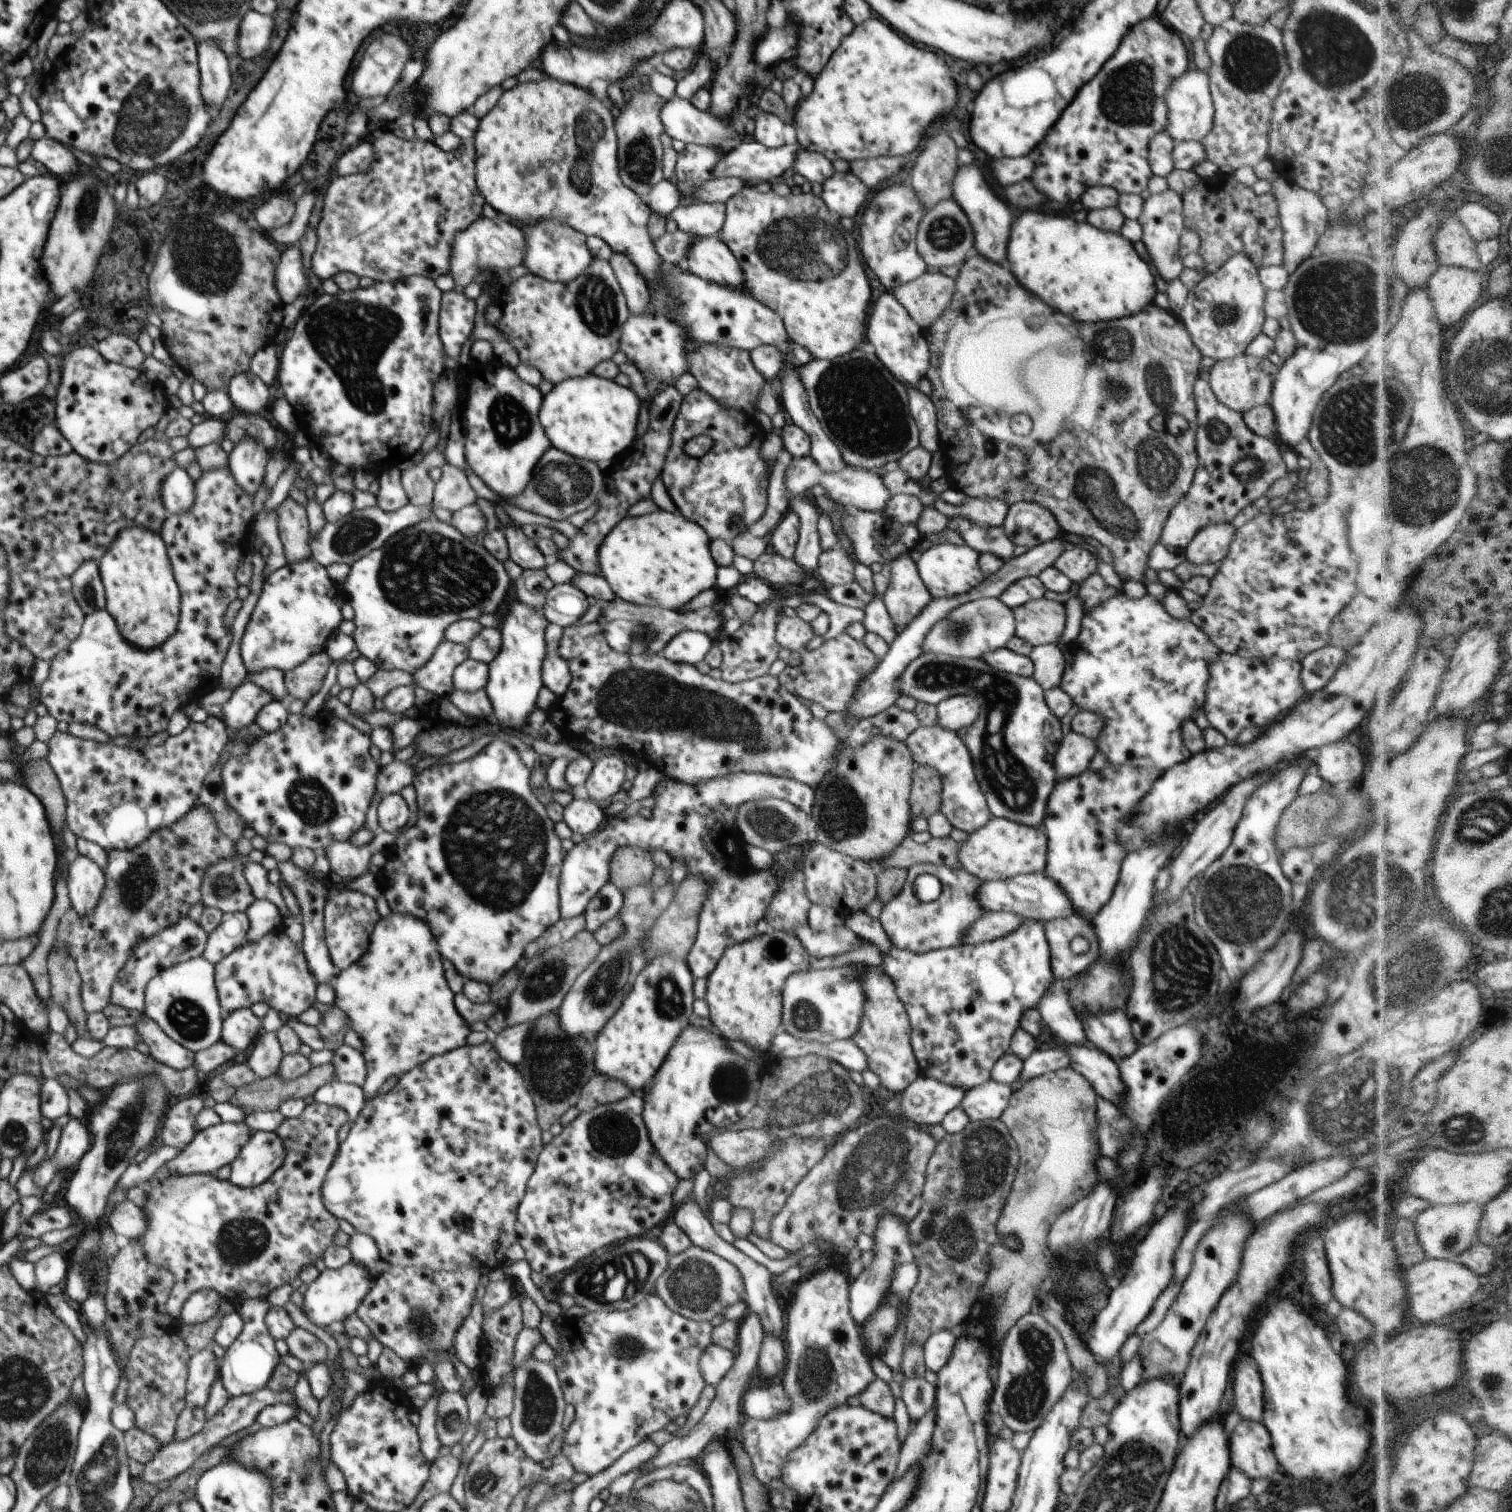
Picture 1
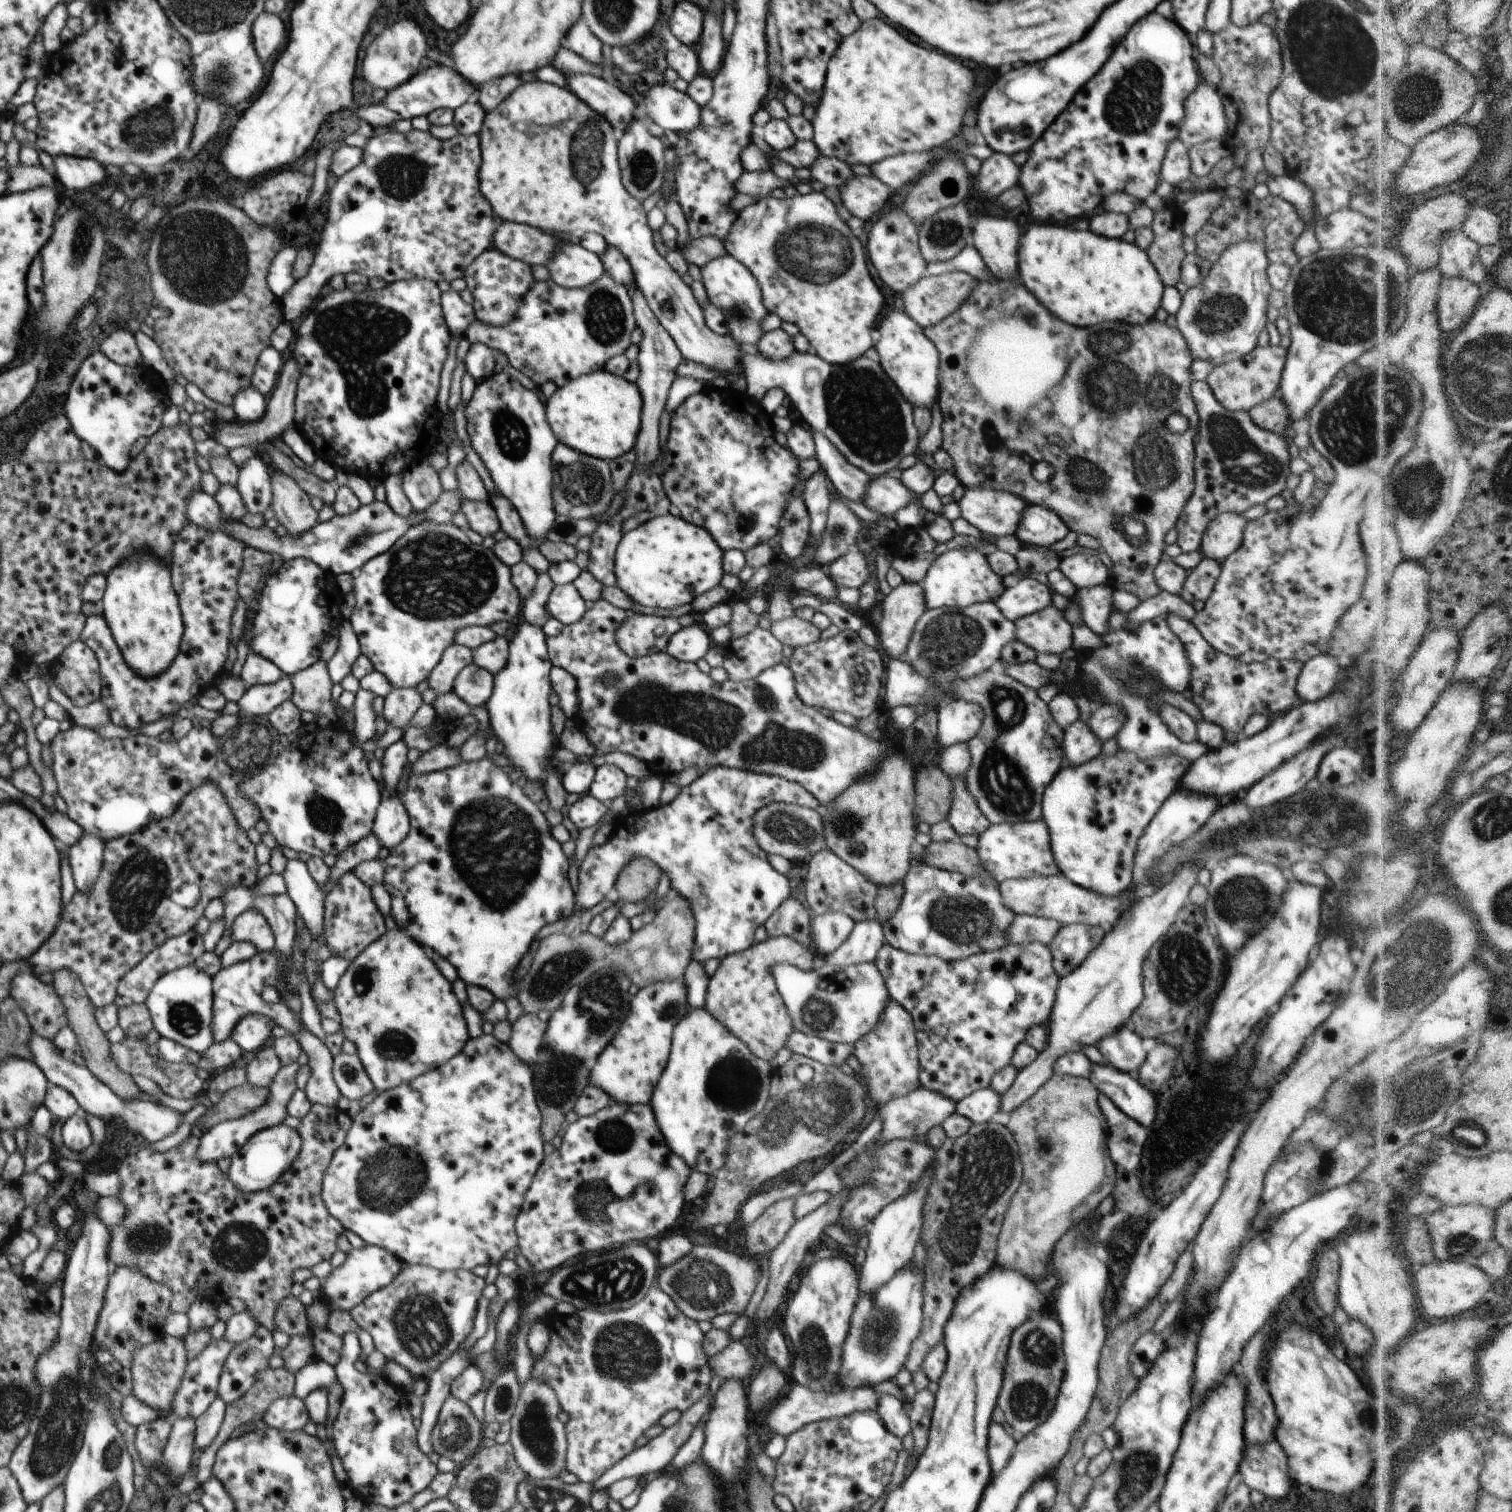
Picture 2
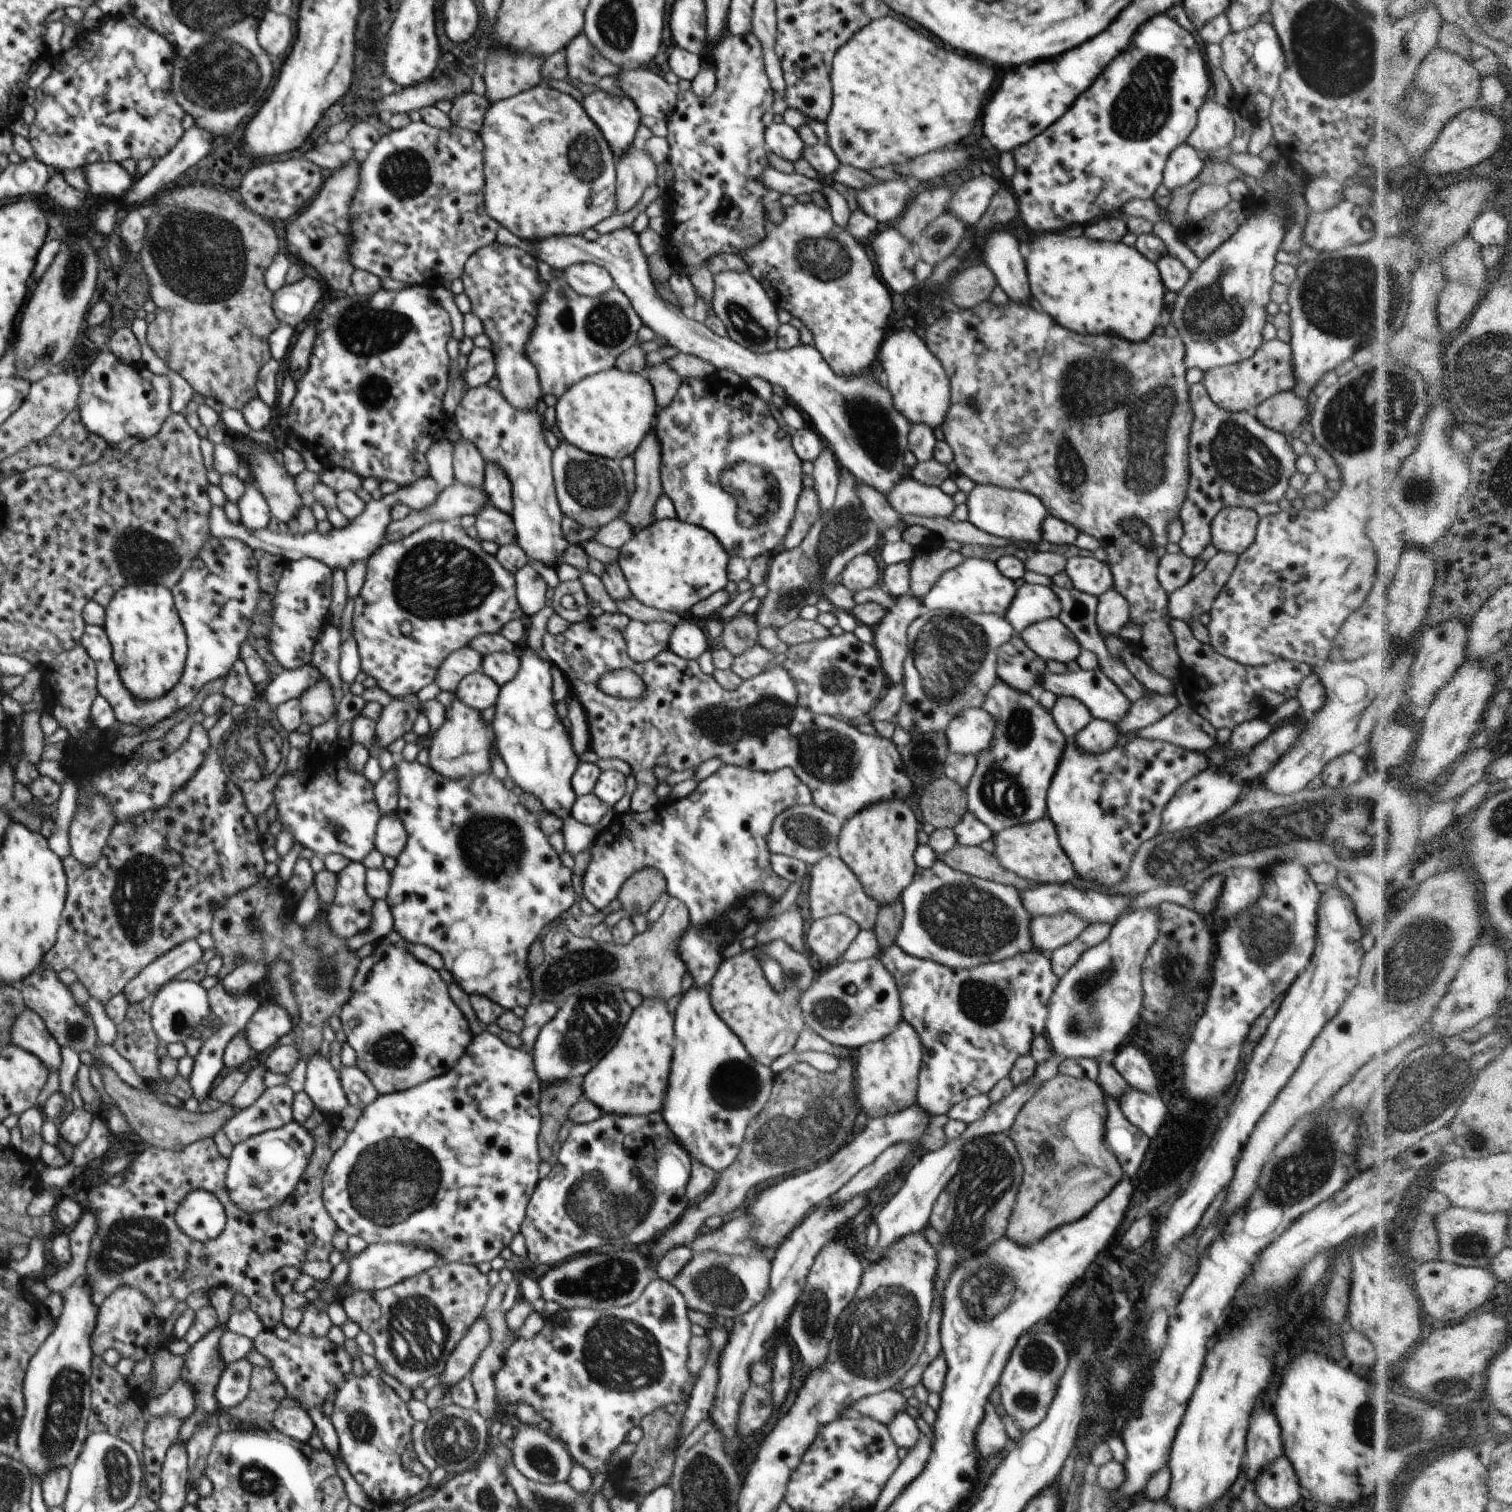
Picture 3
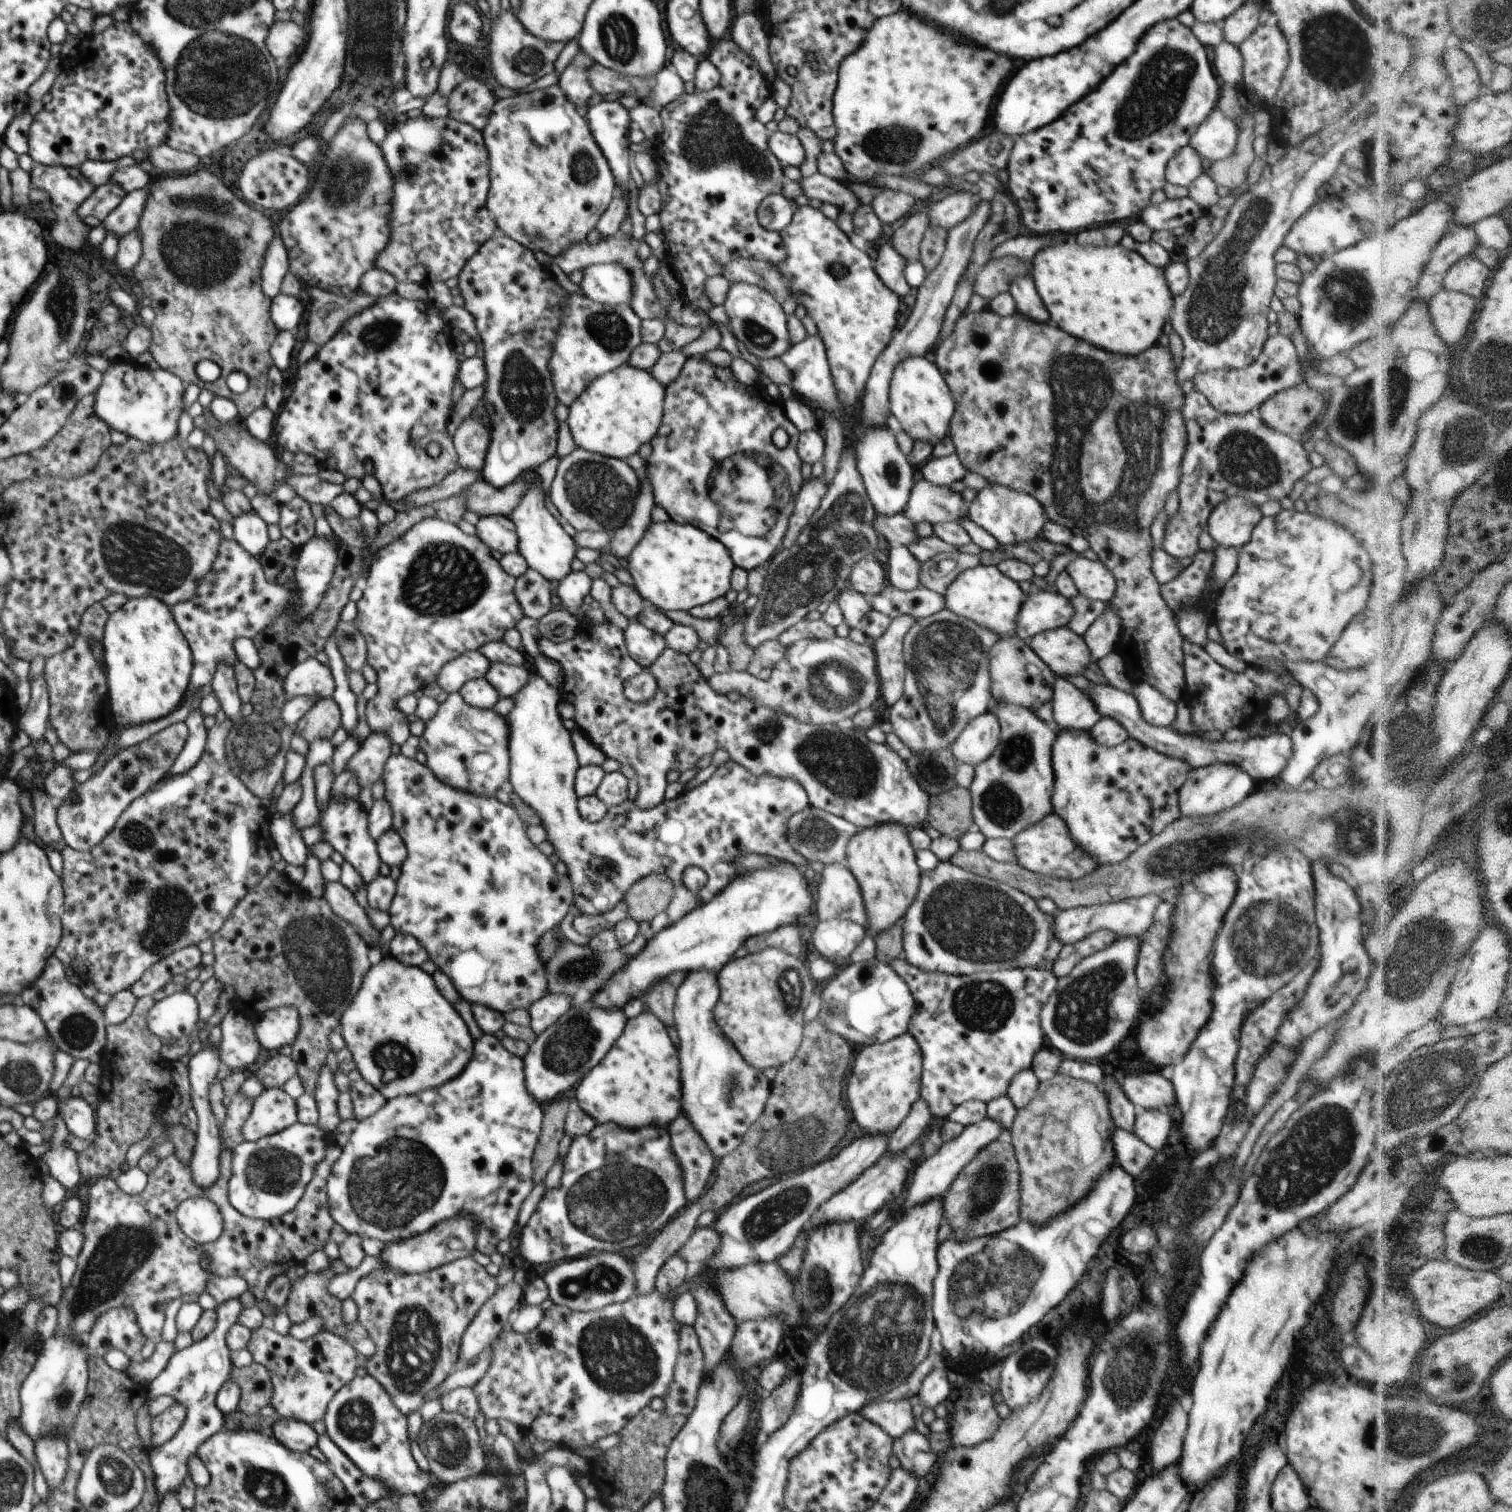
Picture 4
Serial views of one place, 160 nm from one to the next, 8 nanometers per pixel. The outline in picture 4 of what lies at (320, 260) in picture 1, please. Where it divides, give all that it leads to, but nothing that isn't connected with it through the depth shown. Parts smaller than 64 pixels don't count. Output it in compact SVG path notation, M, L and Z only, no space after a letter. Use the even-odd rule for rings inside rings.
M422 114L419 117L409 118L405 122L394 122L392 130L386 138L379 144L381 152L384 153L385 161L389 166L389 172L393 176L393 197L391 200L392 212L389 214L389 225L391 230L390 242L375 260L375 266L382 270L387 270L394 278L400 282L418 282L418 284L428 288L435 282L446 281L448 278L458 276L466 261L490 238L497 229L496 221L487 207L487 196L490 186L489 152L485 145L485 140L481 130L474 128L471 124L463 123L452 117L430 118ZM278 293L271 299L270 318L279 331L296 332L307 306L306 298L304 295L301 297Z

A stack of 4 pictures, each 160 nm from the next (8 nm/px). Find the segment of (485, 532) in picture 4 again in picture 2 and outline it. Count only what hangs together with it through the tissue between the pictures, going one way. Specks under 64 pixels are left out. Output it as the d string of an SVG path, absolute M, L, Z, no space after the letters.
M464 499L461 511L468 519L469 528L486 538L494 536L501 529L499 518L489 501L471 501Z

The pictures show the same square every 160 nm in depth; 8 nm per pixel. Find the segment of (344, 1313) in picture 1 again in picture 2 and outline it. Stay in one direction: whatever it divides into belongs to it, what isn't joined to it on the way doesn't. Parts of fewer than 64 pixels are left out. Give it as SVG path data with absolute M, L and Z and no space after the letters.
M366 1245L359 1249L353 1248L347 1255L344 1263L333 1268L330 1276L322 1283L320 1298L324 1299L331 1308L349 1311L359 1302L362 1302L369 1294L388 1286L400 1272L402 1266L406 1266L401 1260L388 1252L385 1248L376 1245Z

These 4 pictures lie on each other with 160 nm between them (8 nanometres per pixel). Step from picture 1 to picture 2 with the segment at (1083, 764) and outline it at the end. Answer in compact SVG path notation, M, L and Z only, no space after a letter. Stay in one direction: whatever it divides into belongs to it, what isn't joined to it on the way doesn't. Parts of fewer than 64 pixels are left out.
M1078 720L1064 731L1063 751L1066 764L1084 764L1102 752L1104 742L1095 736L1087 722Z

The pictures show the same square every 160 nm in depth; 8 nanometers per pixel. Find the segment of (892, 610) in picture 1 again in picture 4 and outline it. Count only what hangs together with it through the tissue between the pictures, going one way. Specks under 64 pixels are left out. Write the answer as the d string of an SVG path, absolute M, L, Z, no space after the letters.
M900 615L892 619L884 634L872 643L880 692L889 707L896 704L903 695L907 669L903 655L903 638L915 622L915 618L910 615Z

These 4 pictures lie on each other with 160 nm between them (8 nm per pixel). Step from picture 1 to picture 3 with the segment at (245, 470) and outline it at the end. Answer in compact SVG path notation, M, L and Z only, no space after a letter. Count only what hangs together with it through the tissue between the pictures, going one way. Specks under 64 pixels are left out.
M249 479L246 484L248 487L245 488L245 493L237 502L241 516L239 522L252 531L266 529L270 524L271 510L255 482Z

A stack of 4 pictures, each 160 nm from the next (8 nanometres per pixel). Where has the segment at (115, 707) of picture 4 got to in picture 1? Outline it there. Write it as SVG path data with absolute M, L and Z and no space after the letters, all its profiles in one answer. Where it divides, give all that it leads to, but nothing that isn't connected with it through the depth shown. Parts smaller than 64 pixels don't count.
M140 526L120 530L119 537L98 564L105 589L105 610L116 614L116 622L124 626L128 642L142 650L162 646L177 630L181 606L181 595L162 536Z

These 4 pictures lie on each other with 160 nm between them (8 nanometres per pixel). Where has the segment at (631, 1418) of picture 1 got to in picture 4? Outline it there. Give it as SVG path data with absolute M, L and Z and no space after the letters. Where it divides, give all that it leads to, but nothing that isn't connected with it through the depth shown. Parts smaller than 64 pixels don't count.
M654 1289L647 1295L634 1295L632 1298L621 1303L614 1303L597 1311L573 1311L564 1305L553 1305L543 1311L544 1318L540 1324L530 1332L519 1333L510 1327L506 1327L499 1334L499 1337L490 1346L490 1366L482 1375L482 1378L473 1386L473 1391L479 1400L481 1413L487 1419L506 1419L512 1421L518 1428L524 1432L531 1432L540 1441L551 1441L556 1446L571 1448L580 1448L580 1446L590 1446L596 1440L618 1434L620 1429L635 1417L644 1407L650 1406L653 1398L663 1398L673 1382L675 1373L675 1364L679 1357L679 1336L681 1324L673 1315L673 1300L665 1298L658 1289Z

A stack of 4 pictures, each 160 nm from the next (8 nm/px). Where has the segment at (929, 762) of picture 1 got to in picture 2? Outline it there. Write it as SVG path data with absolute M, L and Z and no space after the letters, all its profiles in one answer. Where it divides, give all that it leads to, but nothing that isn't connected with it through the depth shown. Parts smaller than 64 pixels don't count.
M964 779L953 780L953 799L947 821L952 825L959 837L974 834L977 837L991 824L982 814L976 801L969 793Z

